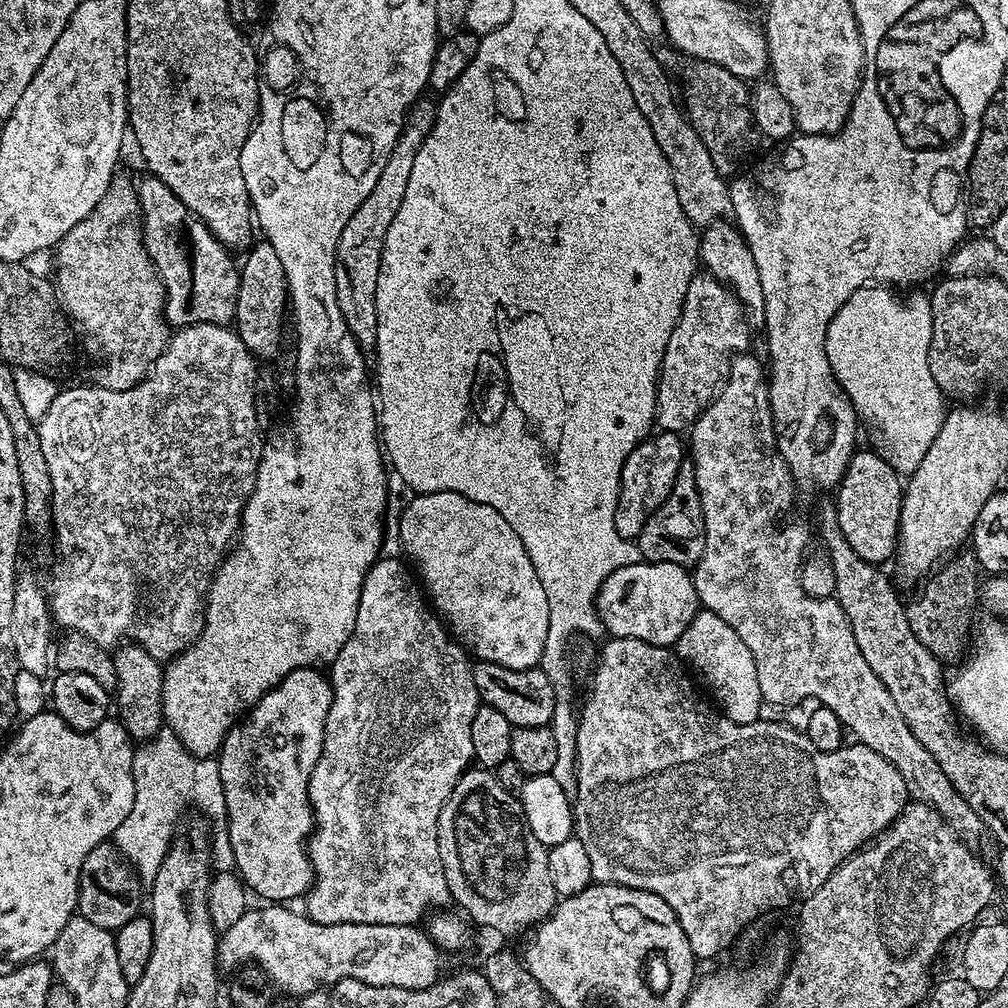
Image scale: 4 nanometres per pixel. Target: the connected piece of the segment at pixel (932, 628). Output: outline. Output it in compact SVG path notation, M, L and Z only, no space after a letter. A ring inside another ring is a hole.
M970 548L959 549L954 557L945 561L932 576L921 583L920 596L907 601L905 605L910 630L936 659L952 660L958 657L964 648L970 630L972 607L978 604L980 584L978 579L976 580L976 574L979 572L979 560L975 551Z

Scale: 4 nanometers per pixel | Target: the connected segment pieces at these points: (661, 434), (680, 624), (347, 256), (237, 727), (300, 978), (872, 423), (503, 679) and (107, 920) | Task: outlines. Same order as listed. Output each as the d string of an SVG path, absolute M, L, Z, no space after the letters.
M657 431L643 440L634 451L631 458L624 464L624 475L620 482L618 506L614 510L614 530L623 540L635 541L639 537L644 524L651 518L658 506L666 502L670 490L674 486L674 478L681 464L686 460L686 444L674 432Z
M641 562L616 568L596 596L596 610L600 613L603 631L608 631L609 637L641 640L668 648L675 645L698 611L692 572L674 562Z
M427 98L421 99L408 110L408 118L404 129L400 132L398 142L394 142L394 150L390 150L390 158L386 158L386 166L382 166L382 174L378 174L378 182L374 190L354 210L350 222L346 222L346 230L338 238L336 263L338 279L336 297L344 315L346 326L358 342L360 351L372 354L376 351L378 336L378 318L376 317L376 287L380 277L380 259L384 253L386 230L398 214L398 206L402 206L402 198L406 194L406 182L410 182L410 170L414 167L414 158L436 124L437 105Z
M299 668L290 673L277 688L272 688L257 702L252 709L239 722L232 725L231 731L224 738L218 753L218 763L220 765L220 777L222 778L222 790L224 791L224 811L223 815L228 816L228 829L226 835L230 842L232 851L231 863L240 879L251 891L256 891L264 902L292 902L295 896L303 897L308 889L312 887L313 875L312 865L308 863L306 851L306 841L314 827L312 818L312 803L308 797L308 774L310 771L309 761L304 761L304 744L300 740L313 740L319 742L324 738L324 727L330 714L332 705L332 682L327 675L324 676L316 668Z
M282 904L248 908L217 941L217 963L232 970L256 962L267 981L285 995L299 998L342 980L400 989L428 989L441 977L441 949L427 931L410 924L314 923Z
M865 286L840 305L826 330L826 354L832 373L840 387L848 393L848 400L857 417L876 431L874 444L932 444L946 415L946 396L930 374L927 352L931 340L931 302L927 295L916 294L908 304L895 296L888 286Z
M476 662L472 666L472 677L481 701L487 707L498 710L498 714L510 721L513 728L551 725L556 705L554 686L550 686L550 678L546 678L540 667L507 668Z
M105 842L94 846L90 854L86 854L86 862L82 862L80 885L78 886L79 915L85 916L94 926L102 926L115 930L126 926L141 911L141 881L132 870L131 864L123 859L111 843Z

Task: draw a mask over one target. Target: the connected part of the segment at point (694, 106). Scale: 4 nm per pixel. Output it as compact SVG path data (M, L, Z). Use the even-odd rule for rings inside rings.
M693 59L690 65L692 68L684 72L684 96L688 99L686 115L706 146L712 165L720 171L721 176L735 177L741 171L740 163L747 158L748 147L752 144L754 112L749 107L750 88L744 85L747 83L741 77L720 64Z

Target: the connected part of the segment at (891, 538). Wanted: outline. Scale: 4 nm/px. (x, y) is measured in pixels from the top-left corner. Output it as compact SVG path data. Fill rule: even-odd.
M875 450L852 453L841 478L837 494L836 521L840 524L846 542L870 564L883 565L883 560L891 561L896 550L896 541L900 534L900 501L902 499L902 477L895 472L880 453Z

